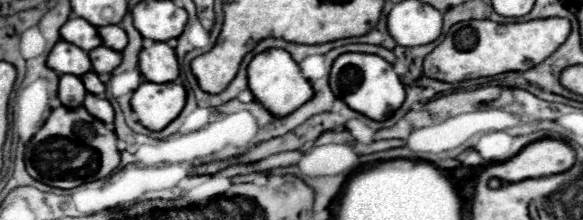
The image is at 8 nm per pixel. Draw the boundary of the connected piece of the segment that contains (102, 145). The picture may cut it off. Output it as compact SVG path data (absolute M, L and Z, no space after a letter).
M84 106L52 110L44 126L32 136L26 146L26 170L32 178L56 186L56 188L76 188L84 182L106 178L120 164L120 152L116 148L114 130L102 120L94 118Z

